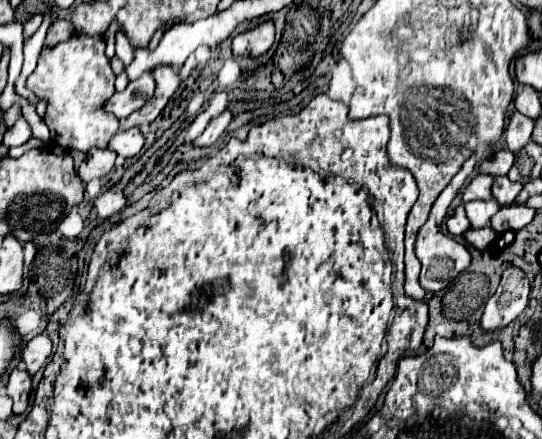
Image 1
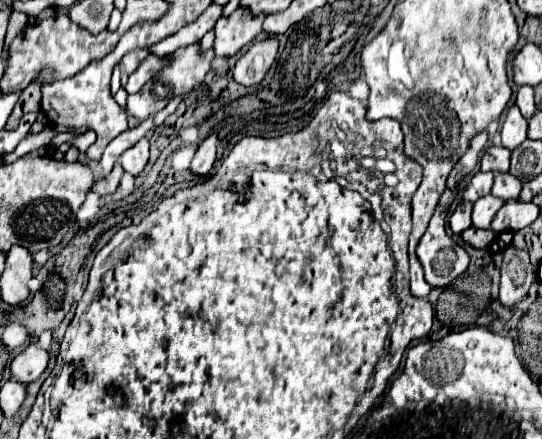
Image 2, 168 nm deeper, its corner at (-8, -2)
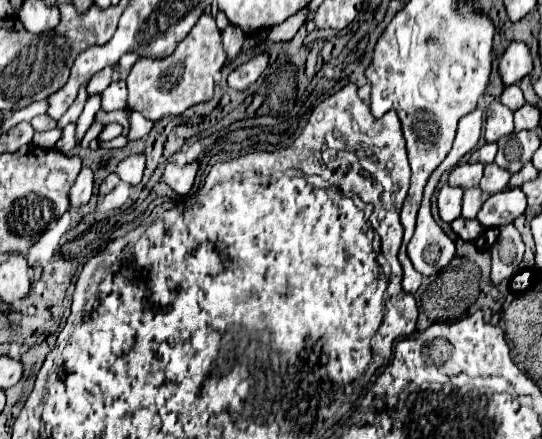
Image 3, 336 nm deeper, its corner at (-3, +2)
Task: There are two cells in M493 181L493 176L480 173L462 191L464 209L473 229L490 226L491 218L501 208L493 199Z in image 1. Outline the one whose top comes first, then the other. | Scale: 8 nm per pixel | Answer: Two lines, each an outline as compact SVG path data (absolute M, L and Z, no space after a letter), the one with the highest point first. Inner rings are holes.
M478 174L471 180L468 185L465 185L462 191L463 204L474 200L492 200L492 186L494 177L486 174Z
M474 200L463 204L466 211L467 219L471 228L480 229L490 226L490 220L497 214L501 208L496 200Z

